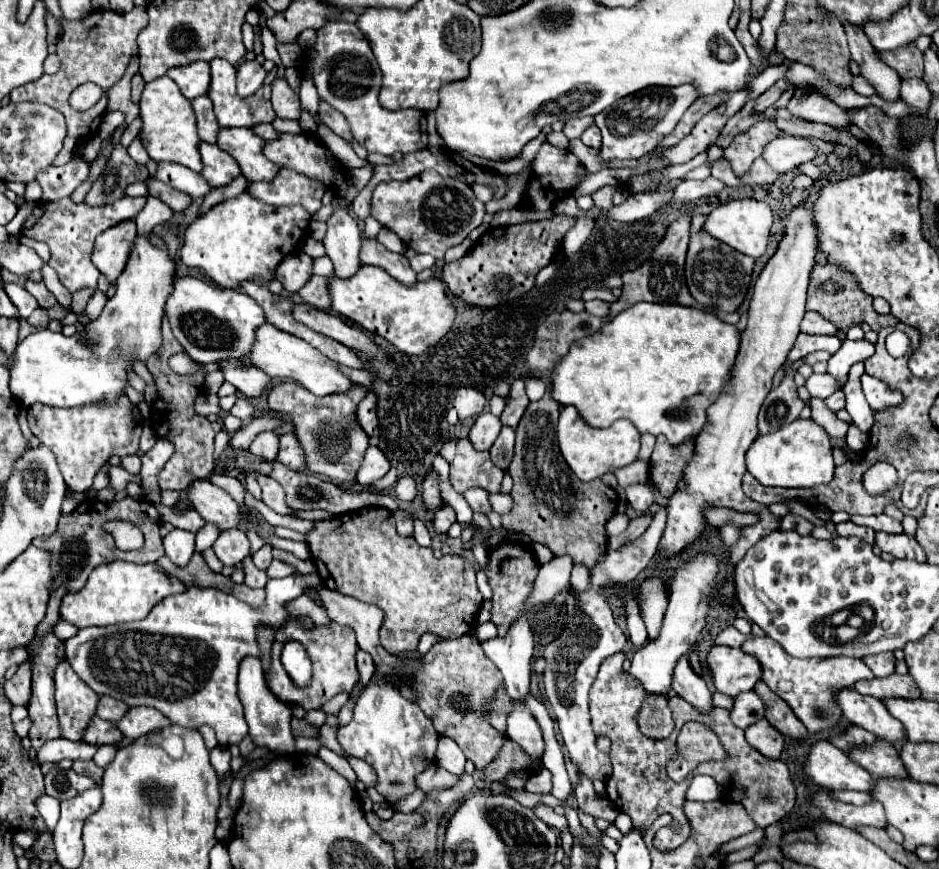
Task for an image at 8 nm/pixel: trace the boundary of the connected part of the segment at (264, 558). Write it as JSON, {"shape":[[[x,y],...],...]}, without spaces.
{"shape":[[[267,544],[253,554],[253,564],[255,564],[259,570],[267,570],[269,564],[271,564],[271,560],[273,560],[273,558],[271,558],[271,546],[267,546]]]}

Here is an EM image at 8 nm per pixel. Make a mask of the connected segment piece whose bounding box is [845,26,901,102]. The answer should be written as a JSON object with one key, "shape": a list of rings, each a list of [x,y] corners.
{"shape":[[[845,26],[849,48],[851,48],[851,58],[859,66],[861,76],[875,88],[875,94],[889,100],[897,102],[899,100],[899,88],[901,88],[901,78],[899,74],[889,68],[877,54],[875,48],[869,44],[865,32],[857,26]]]}

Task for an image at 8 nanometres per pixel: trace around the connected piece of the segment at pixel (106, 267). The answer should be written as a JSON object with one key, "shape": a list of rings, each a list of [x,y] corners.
{"shape":[[[133,220],[117,224],[117,228],[109,228],[105,234],[97,236],[91,260],[97,266],[97,270],[107,276],[109,284],[115,284],[115,280],[119,278],[119,272],[127,262],[127,254],[135,236],[137,228]]]}

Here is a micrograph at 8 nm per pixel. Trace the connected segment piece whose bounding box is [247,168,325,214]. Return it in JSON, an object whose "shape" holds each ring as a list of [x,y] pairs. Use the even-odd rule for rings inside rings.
{"shape":[[[283,168],[275,180],[251,182],[247,190],[249,194],[253,194],[255,198],[267,204],[273,204],[273,206],[301,204],[303,208],[307,208],[307,212],[315,214],[321,208],[325,186],[321,180],[313,180],[295,170]]]}

